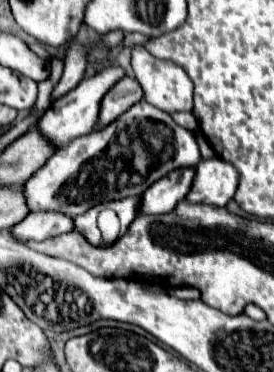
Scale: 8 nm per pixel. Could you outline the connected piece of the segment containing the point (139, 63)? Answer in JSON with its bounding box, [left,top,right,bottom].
[132,46,192,112]

